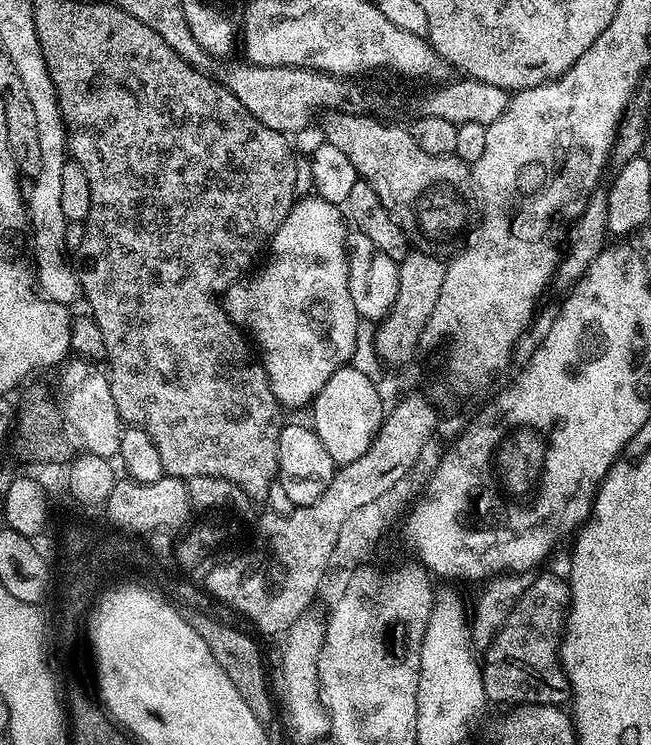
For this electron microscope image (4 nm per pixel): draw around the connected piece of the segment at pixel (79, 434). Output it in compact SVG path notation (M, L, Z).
M72 358L63 365L64 400L62 398L62 415L67 427L74 433L75 439L85 444L89 453L112 458L120 450L122 421L118 406L114 404L114 394L110 390L110 376L99 363L91 360Z

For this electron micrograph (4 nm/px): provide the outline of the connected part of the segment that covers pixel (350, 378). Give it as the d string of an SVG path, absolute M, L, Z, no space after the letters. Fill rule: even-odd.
M345 366L333 374L326 386L322 386L322 390L310 405L311 427L316 429L318 438L322 438L322 446L326 446L330 458L334 458L337 466L362 458L362 454L370 450L370 442L374 442L382 426L386 415L386 403L384 404L376 387L377 381L362 374L362 370Z

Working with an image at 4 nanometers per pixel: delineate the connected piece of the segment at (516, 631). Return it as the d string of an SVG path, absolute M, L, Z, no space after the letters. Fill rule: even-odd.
M543 572L533 579L526 594L518 598L510 618L506 618L502 630L483 655L484 694L489 705L569 703L572 683L560 662L560 642L570 607L570 584L565 577L563 580L552 572Z

